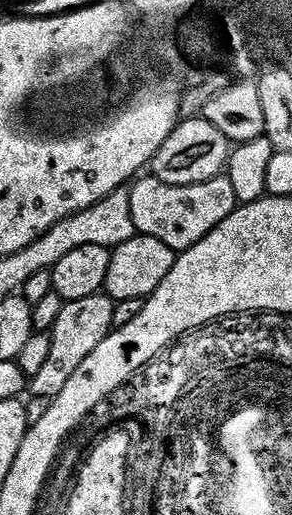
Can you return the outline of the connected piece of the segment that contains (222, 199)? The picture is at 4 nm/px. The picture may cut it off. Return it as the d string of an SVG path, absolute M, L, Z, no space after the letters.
M223 172L195 184L167 184L152 176L140 178L128 187L133 229L138 234L163 240L163 244L174 252L186 250L203 240L203 236L207 236L207 232L211 232L211 228L215 228L215 224L224 220L239 204L231 189L231 180L227 180Z

